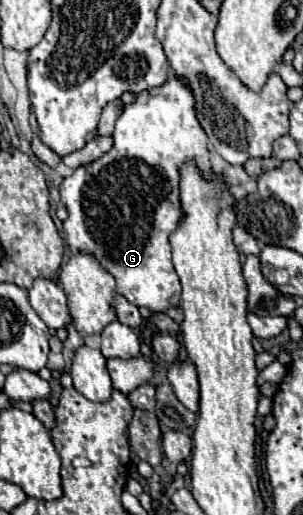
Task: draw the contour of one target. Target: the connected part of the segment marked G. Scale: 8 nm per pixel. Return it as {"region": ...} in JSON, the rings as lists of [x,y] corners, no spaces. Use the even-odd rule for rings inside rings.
{"region":[[[170,75],[164,85],[136,93],[130,105],[124,105],[122,115],[114,129],[114,147],[90,165],[78,167],[60,185],[62,203],[68,209],[68,219],[64,221],[64,233],[70,251],[90,251],[98,257],[102,267],[110,271],[116,279],[116,293],[124,295],[130,303],[138,307],[148,307],[150,311],[166,311],[178,305],[180,283],[172,265],[170,251],[170,231],[178,223],[178,167],[192,161],[210,175],[210,151],[208,137],[196,119],[194,93],[178,75]]]}

